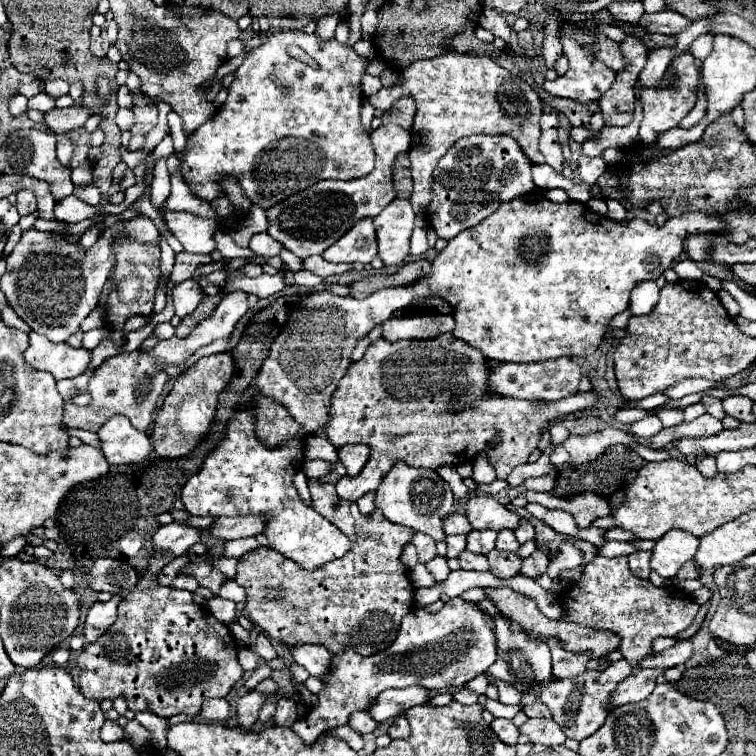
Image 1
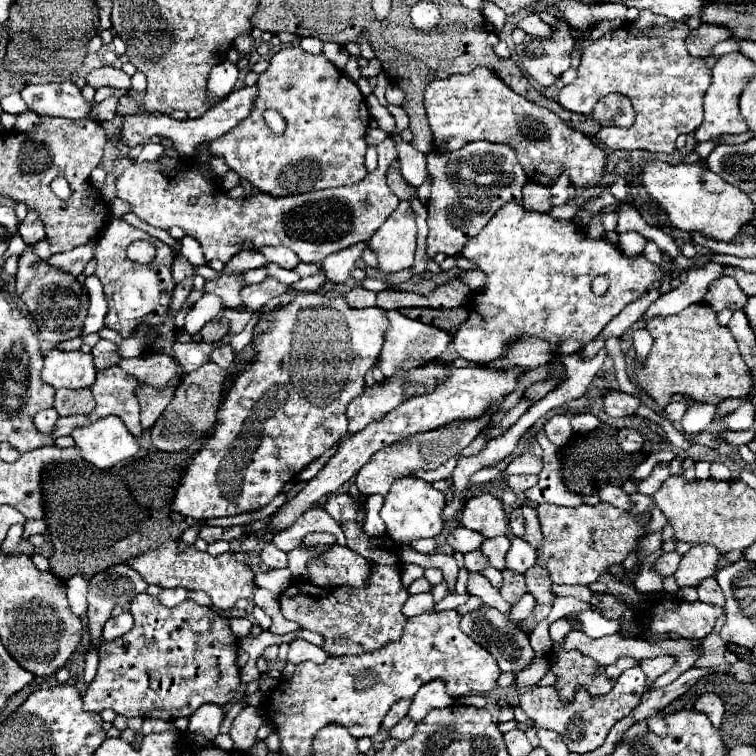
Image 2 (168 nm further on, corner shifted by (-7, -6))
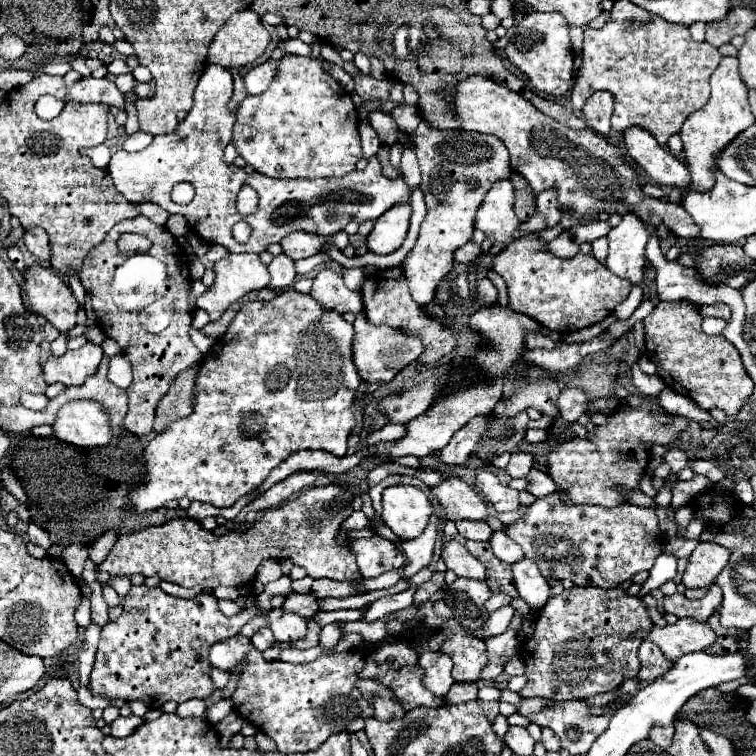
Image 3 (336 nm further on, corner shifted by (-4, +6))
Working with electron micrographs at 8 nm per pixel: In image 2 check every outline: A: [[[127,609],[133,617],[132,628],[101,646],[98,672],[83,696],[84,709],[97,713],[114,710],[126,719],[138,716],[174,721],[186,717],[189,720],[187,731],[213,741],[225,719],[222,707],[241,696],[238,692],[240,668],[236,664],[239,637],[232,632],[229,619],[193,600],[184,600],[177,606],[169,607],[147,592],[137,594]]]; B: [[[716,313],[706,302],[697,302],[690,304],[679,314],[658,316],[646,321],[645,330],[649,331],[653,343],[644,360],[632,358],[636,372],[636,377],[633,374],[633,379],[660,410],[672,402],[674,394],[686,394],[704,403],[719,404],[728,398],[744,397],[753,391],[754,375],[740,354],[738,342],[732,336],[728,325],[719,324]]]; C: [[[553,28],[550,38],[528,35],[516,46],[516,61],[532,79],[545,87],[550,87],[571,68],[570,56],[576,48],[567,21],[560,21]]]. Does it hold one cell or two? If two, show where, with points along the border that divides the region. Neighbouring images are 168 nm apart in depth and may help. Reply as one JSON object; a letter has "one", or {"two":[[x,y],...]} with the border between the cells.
{"A":{"two":[[221,707],[215,703],[204,703],[187,717]]},"B":"one","C":"one"}

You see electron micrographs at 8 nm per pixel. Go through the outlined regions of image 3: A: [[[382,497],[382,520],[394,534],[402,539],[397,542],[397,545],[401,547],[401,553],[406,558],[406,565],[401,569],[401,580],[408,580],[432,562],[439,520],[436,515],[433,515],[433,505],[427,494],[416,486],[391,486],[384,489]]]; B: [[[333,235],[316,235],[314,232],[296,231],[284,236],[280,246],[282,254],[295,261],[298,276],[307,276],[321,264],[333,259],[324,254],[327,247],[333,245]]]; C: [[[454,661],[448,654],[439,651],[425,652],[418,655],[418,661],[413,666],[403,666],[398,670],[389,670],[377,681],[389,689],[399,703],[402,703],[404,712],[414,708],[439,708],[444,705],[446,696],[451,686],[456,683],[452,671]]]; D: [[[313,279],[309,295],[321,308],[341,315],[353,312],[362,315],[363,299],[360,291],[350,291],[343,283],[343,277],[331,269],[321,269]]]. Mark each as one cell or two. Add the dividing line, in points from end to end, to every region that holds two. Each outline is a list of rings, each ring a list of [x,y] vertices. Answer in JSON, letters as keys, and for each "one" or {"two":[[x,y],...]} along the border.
{"A":{"two":[[432,514],[420,534],[413,539],[402,540]]},"B":{"two":[[322,253],[313,253],[308,257],[294,260]]},"C":{"two":[[416,664],[423,669],[422,683],[436,695],[443,697]]},"D":"one"}

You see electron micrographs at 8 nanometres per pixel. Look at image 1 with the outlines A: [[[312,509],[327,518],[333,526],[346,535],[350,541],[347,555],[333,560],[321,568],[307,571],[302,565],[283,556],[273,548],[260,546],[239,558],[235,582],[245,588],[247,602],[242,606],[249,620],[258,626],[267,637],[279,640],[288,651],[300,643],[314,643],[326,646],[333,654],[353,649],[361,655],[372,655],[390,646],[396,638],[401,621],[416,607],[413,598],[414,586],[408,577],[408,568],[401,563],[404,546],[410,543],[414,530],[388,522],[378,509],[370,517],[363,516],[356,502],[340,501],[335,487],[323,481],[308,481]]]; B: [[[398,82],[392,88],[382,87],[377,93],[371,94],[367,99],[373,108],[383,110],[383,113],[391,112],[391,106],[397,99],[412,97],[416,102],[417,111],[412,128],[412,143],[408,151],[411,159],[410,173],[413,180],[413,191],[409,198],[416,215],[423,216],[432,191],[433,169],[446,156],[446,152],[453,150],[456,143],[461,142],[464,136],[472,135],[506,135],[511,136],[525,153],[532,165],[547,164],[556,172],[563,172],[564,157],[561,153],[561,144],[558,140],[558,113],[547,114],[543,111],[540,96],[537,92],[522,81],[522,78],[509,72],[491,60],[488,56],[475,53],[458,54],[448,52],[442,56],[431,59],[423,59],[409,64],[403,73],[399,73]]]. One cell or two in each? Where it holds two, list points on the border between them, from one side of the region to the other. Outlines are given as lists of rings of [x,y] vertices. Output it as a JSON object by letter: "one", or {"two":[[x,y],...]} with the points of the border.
{"A":"one","B":{"two":[[544,113],[539,119],[541,132],[537,143],[544,162]]}}

